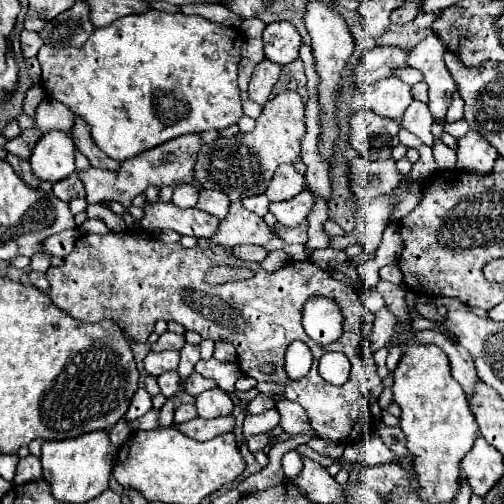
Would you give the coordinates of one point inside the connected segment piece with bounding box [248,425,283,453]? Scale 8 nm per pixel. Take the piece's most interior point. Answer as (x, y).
(257, 442)

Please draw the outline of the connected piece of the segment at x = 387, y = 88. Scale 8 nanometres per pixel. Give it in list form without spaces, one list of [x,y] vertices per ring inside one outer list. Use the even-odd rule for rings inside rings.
[[[388,77],[368,87],[362,87],[354,97],[354,109],[370,109],[376,115],[390,119],[400,119],[410,103],[410,85],[406,85],[398,77]]]

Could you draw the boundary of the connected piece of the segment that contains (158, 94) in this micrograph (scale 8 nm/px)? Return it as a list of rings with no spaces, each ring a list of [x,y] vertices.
[[[150,9],[96,29],[82,47],[54,49],[42,45],[38,61],[42,65],[42,85],[46,93],[52,93],[52,97],[70,107],[72,113],[86,119],[98,147],[122,163],[174,137],[224,129],[238,123],[244,115],[238,89],[242,43],[244,37],[236,27],[226,27],[198,15]]]

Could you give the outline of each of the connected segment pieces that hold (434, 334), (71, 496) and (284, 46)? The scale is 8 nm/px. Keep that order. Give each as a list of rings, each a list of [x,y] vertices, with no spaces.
[[[430,329],[430,331],[416,331],[416,341],[418,343],[434,343],[438,345],[450,361],[452,367],[452,377],[462,385],[464,393],[470,397],[478,379],[476,367],[470,359],[470,353],[466,349],[462,349],[458,343],[454,343],[454,339],[450,339],[446,333],[438,331],[438,329]]]
[[[92,431],[76,439],[44,441],[42,443],[42,469],[44,479],[50,483],[52,493],[64,503],[86,503],[108,489],[112,465],[118,449],[110,443],[108,431]]]
[[[286,21],[266,25],[266,29],[262,33],[262,41],[264,41],[266,59],[270,59],[272,63],[288,65],[294,59],[298,59],[298,49],[302,45],[302,37],[296,31],[296,27],[292,27]]]

